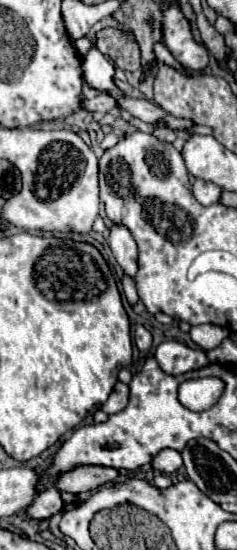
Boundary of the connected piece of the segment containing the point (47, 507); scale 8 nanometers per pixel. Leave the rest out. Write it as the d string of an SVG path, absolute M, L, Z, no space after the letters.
M49 487L45 489L37 499L35 503L25 511L29 517L33 519L45 519L45 517L51 517L55 513L59 513L63 509L63 499L59 495L59 491L55 487Z

